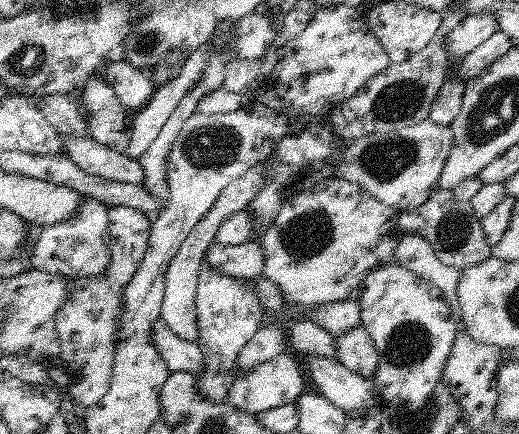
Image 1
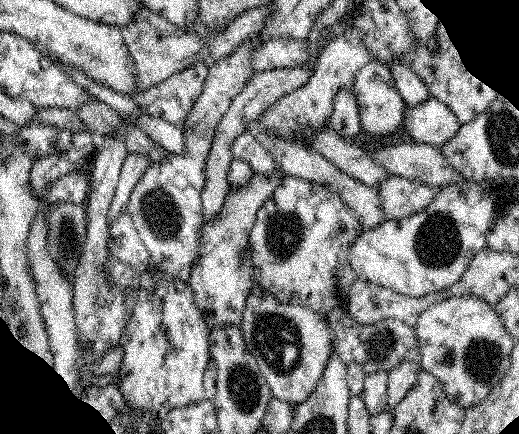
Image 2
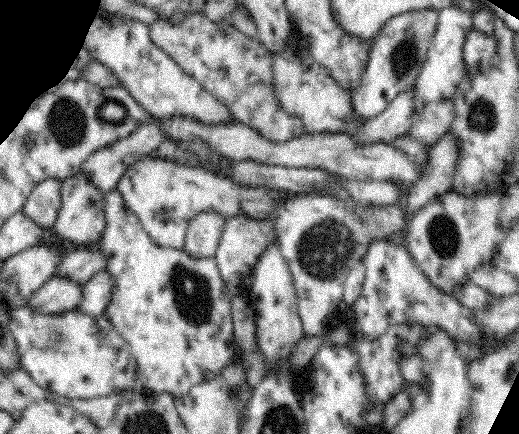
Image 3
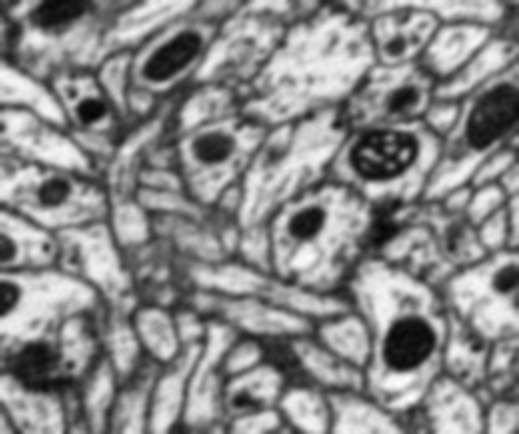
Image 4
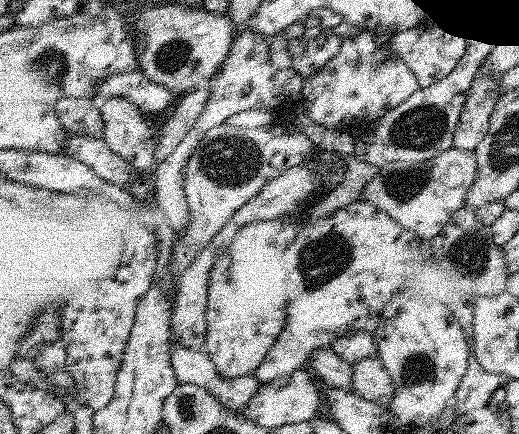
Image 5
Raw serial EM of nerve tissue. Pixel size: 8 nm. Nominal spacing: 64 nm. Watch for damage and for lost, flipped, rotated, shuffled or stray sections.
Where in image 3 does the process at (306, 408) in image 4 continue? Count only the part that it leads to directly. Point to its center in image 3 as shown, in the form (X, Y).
(20, 234)

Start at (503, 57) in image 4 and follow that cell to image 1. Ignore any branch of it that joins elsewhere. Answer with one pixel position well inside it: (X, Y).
(491, 50)

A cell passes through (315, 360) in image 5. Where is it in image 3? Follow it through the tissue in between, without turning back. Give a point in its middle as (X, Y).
(78, 266)

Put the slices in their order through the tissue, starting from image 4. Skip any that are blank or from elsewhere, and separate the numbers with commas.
4, 2, 1, 5, 3

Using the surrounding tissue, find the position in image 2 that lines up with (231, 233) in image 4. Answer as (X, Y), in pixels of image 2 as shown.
(239, 174)

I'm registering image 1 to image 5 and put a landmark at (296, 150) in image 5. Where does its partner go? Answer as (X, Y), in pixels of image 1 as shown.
(275, 131)

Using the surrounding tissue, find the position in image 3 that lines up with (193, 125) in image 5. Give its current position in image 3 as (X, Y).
(371, 229)

